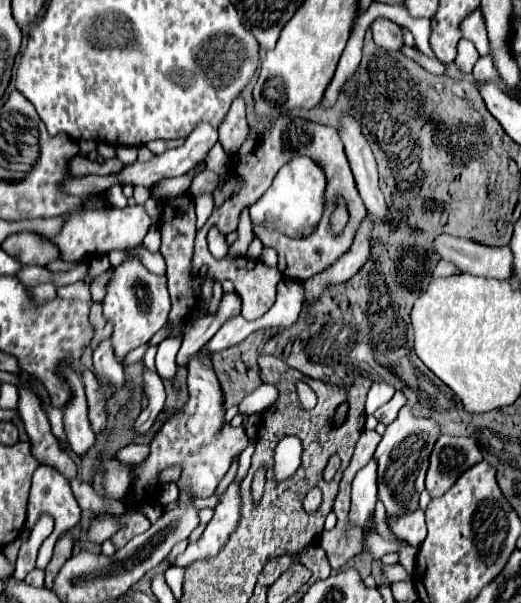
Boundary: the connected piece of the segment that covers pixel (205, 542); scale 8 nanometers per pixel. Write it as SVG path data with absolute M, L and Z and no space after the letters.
M231 484L223 496L223 500L215 506L215 516L213 520L207 524L203 536L189 544L187 550L177 556L175 566L187 566L195 560L201 558L211 558L217 556L217 552L223 548L223 544L227 542L229 534L237 528L239 522L239 510L241 510L241 500L239 500L239 486Z

